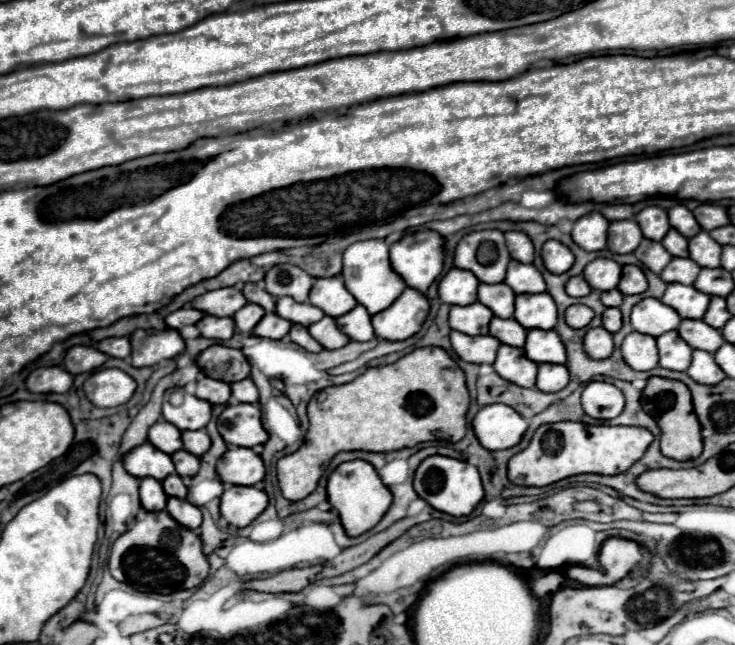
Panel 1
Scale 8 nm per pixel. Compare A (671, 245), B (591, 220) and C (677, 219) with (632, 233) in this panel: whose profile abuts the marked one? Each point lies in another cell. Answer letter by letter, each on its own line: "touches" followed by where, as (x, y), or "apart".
A: apart
B: touches (606, 234)
C: apart

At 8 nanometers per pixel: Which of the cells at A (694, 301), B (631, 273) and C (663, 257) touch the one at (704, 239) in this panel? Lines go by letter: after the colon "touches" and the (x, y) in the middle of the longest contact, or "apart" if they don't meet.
A: apart
B: apart
C: apart

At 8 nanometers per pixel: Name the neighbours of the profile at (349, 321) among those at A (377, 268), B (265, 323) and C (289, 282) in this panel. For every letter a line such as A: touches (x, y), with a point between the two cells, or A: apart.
A: touches (366, 308)
B: apart
C: apart

